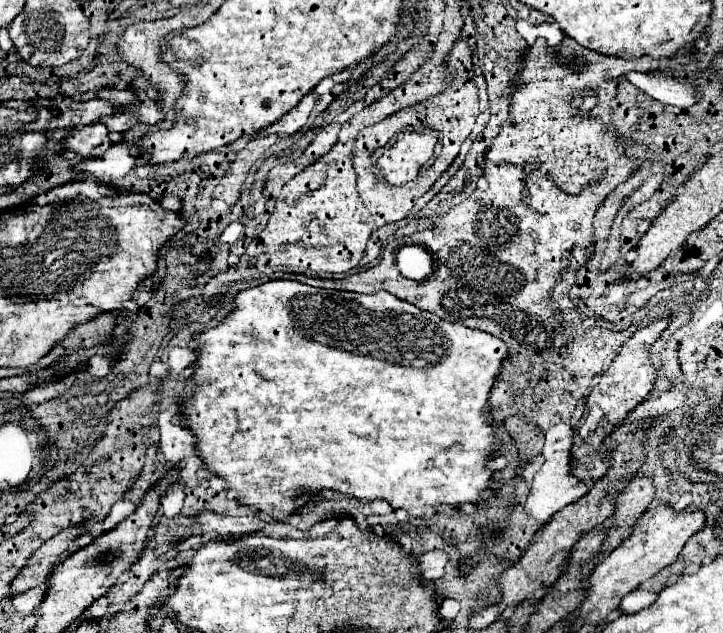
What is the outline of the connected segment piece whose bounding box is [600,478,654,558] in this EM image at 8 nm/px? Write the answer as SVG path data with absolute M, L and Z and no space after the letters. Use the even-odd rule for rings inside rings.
M636 478L614 498L614 512L606 522L606 540L600 546L600 558L614 550L630 534L630 526L640 518L646 506L654 498L654 486L650 478Z

